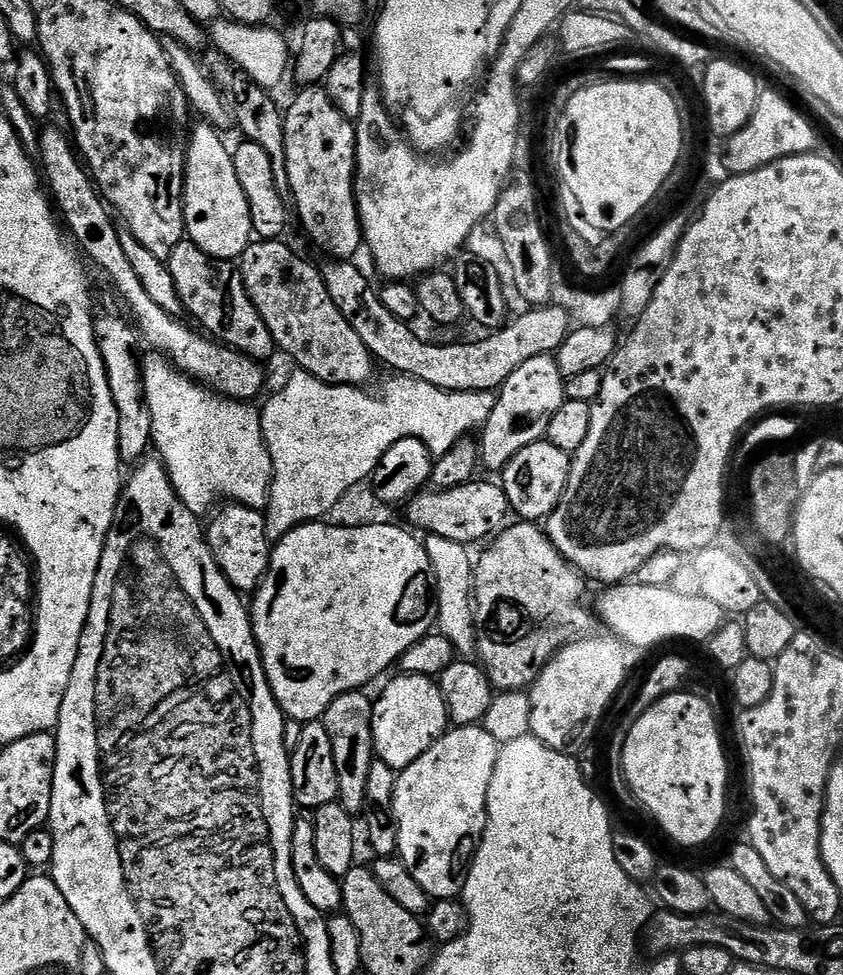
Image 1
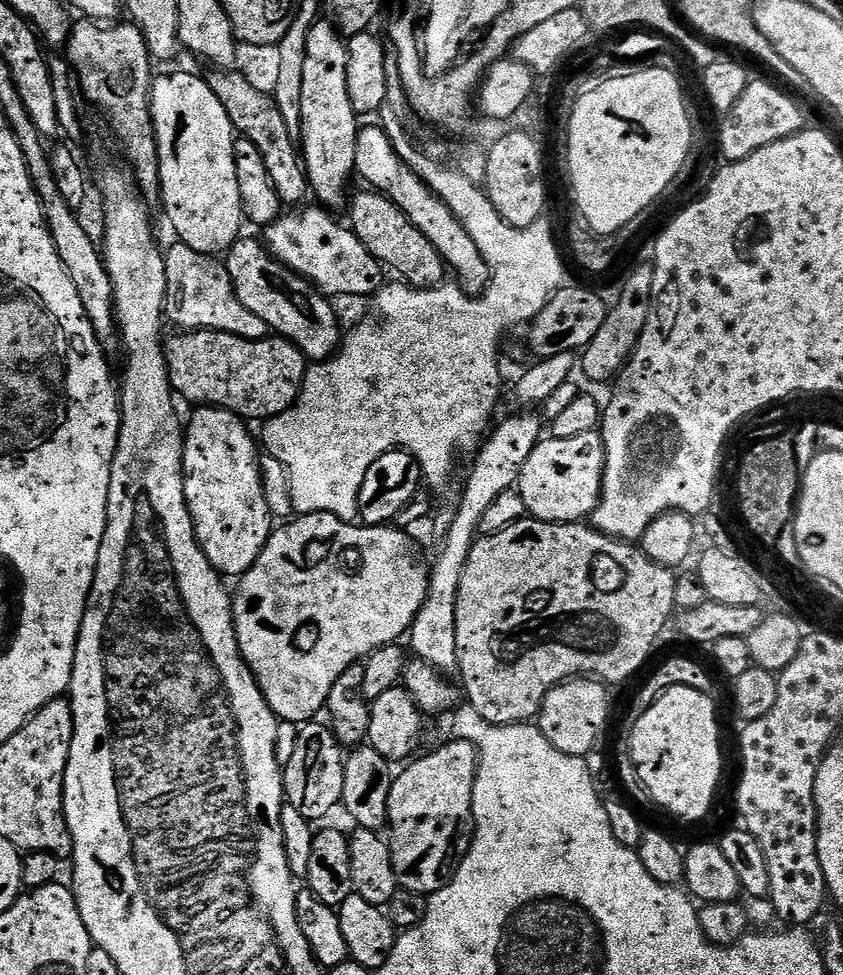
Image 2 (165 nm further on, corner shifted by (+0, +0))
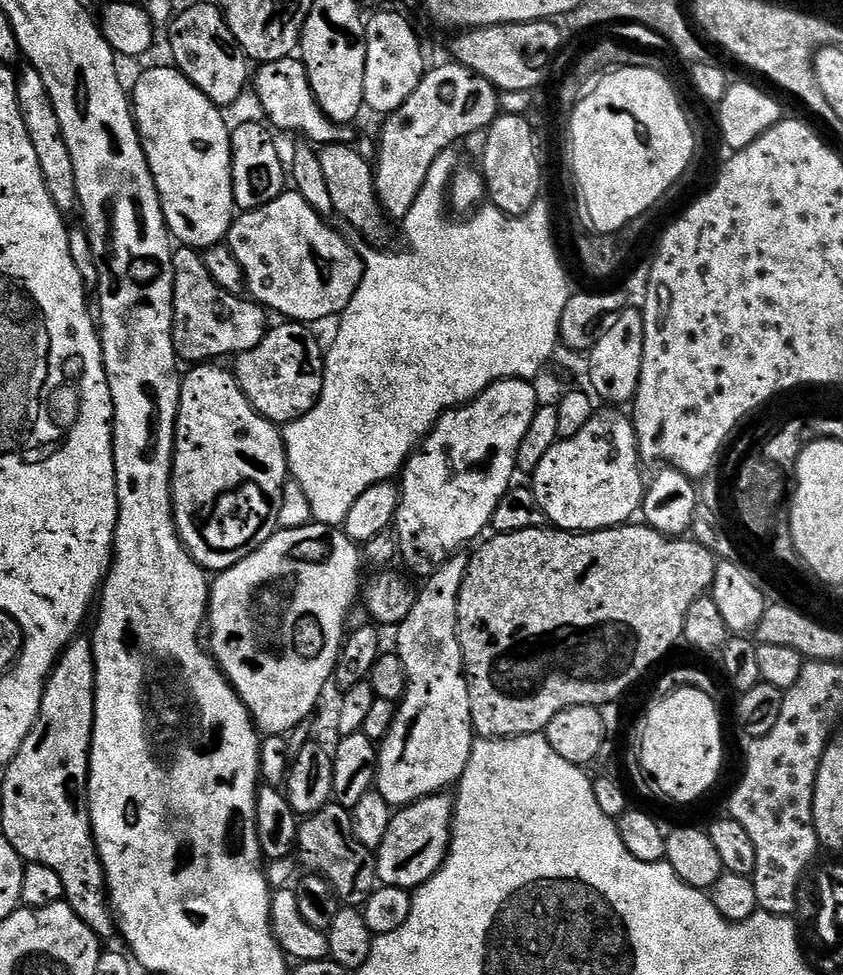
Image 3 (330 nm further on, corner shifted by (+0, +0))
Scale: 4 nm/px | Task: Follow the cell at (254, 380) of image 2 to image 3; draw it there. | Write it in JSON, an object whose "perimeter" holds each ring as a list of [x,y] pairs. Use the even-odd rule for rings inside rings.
{"perimeter":[[[280,322],[277,328],[276,325],[269,327],[266,338],[262,338],[254,350],[246,350],[235,357],[234,375],[248,401],[277,426],[293,424],[305,416],[324,389],[326,348],[312,331],[307,324]]]}

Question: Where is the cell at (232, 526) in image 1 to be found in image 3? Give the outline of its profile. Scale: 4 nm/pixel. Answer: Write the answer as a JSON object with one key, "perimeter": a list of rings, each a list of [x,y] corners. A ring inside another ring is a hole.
{"perimeter":[[[200,362],[195,365],[192,373],[185,375],[180,382],[180,413],[176,419],[176,453],[172,459],[172,512],[176,515],[176,528],[180,531],[180,540],[188,548],[188,552],[209,573],[219,574],[232,568],[242,558],[254,554],[280,528],[280,511],[282,510],[282,494],[290,479],[288,470],[288,450],[284,444],[281,429],[253,406],[240,381],[231,371],[228,372],[216,362]]]}

